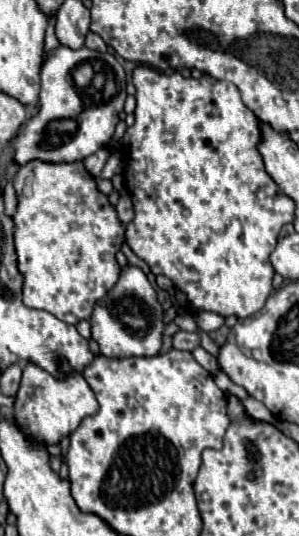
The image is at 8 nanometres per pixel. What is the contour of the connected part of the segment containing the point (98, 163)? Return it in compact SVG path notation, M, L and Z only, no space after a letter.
M101 147L95 155L89 155L89 157L85 159L85 167L87 167L87 171L89 171L93 177L99 177L99 173L101 173L101 169L103 169L107 157L109 157L109 151L107 151L105 147Z

